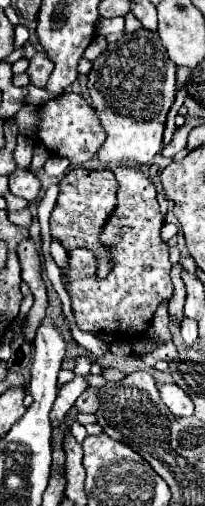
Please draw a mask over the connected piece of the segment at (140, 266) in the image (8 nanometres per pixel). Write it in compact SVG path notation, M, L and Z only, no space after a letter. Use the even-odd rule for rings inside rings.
M118 167L114 175L118 181L118 203L100 231L100 243L106 247L112 263L108 277L100 279L96 276L97 259L87 249L74 249L68 253L68 267L60 277L72 299L78 329L126 343L148 331L158 305L172 297L172 281L168 243L160 237L164 221L158 209L154 183L138 169Z

